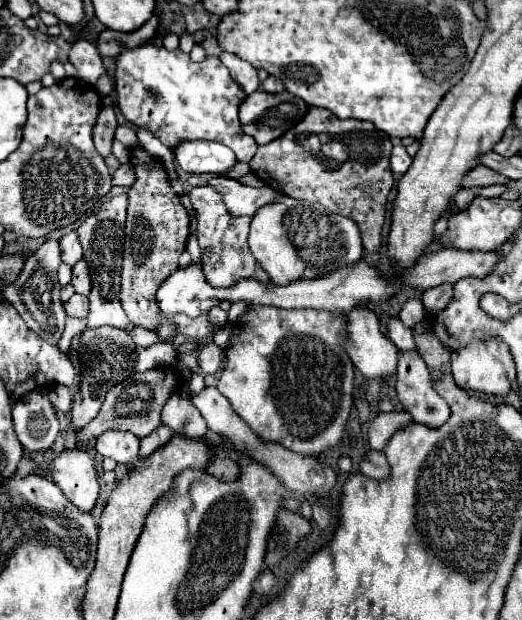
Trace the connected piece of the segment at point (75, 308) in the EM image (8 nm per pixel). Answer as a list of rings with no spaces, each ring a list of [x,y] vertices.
[[[74,294],[68,302],[66,302],[66,314],[68,316],[76,316],[76,318],[84,318],[88,316],[88,298]]]

